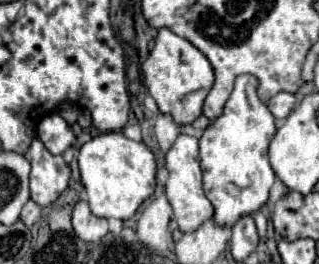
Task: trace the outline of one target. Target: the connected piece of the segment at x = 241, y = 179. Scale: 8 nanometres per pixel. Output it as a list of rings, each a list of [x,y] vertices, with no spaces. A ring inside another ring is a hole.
[[[239,76],[223,114],[207,126],[199,140],[203,190],[215,208],[213,220],[219,226],[233,226],[241,216],[259,212],[275,182],[275,172],[267,158],[269,142],[275,134],[275,118],[257,98],[255,88],[255,76]]]

